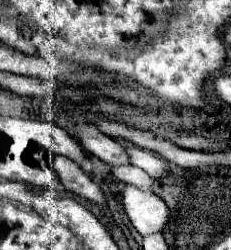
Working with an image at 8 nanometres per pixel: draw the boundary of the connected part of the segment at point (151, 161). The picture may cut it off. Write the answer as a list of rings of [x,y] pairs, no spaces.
[[[131,145],[131,147],[127,147],[127,155],[129,155],[131,165],[141,167],[153,179],[159,179],[161,175],[167,173],[167,163],[161,161],[159,157],[155,157],[151,151],[145,151],[145,149],[139,149],[137,145]]]

